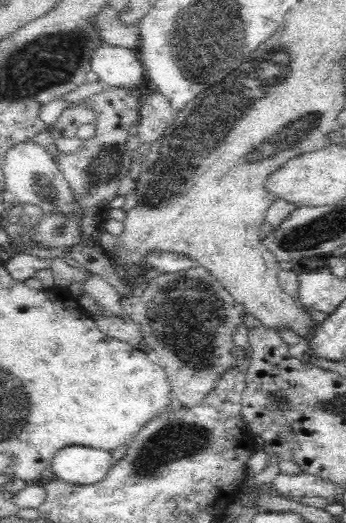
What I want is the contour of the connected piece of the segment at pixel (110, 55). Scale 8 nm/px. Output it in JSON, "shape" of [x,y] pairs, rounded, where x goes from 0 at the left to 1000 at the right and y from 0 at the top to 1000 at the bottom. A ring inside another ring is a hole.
{"shape":[[[295,80],[269,103],[260,126],[289,155],[321,166],[402,172],[419,157],[422,147],[393,96],[327,90]]]}

